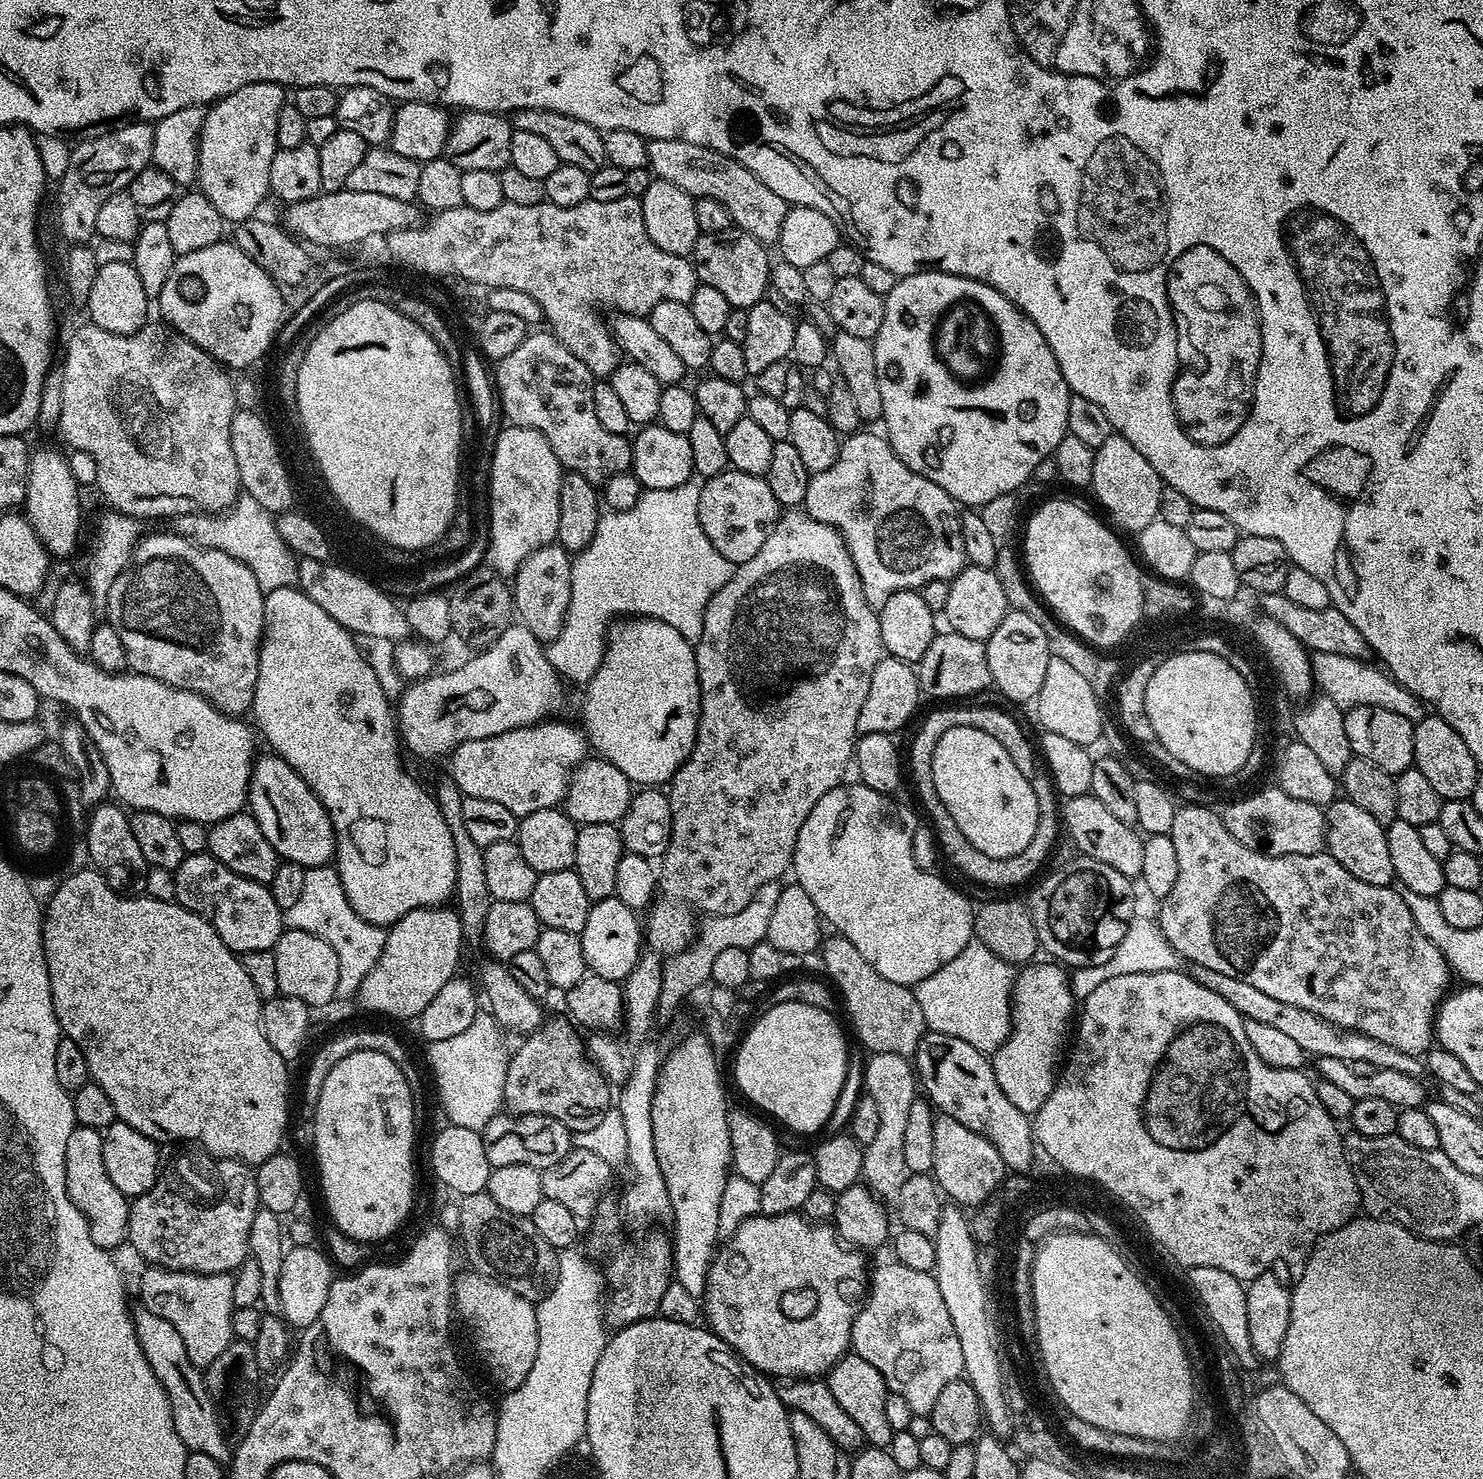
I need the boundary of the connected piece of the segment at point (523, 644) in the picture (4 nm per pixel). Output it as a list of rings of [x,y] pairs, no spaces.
[[[512,622],[488,648],[470,655],[472,657],[461,668],[453,672],[437,671],[423,680],[409,683],[398,698],[398,735],[403,747],[407,751],[409,748],[420,760],[447,757],[463,740],[490,738],[515,728],[530,728],[563,713],[560,711],[564,708],[566,684],[554,666],[550,666],[544,650],[545,645],[530,634],[525,624]]]

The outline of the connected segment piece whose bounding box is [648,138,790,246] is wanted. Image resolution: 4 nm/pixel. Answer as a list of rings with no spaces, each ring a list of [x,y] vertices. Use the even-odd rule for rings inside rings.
[[[658,138],[648,141],[648,168],[657,180],[674,182],[674,186],[682,186],[694,198],[707,198],[722,202],[730,214],[733,225],[746,234],[758,238],[766,246],[779,241],[782,234],[782,222],[786,222],[786,214],[790,205],[762,178],[750,174],[746,166],[742,166],[734,158],[726,154],[718,154],[706,146],[694,146],[694,142],[682,142],[678,138]]]

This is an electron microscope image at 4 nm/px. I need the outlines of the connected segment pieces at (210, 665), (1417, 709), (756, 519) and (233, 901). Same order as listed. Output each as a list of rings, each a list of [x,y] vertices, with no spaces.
[[[171,530],[151,532],[136,543],[130,563],[114,578],[106,601],[106,620],[118,630],[118,638],[126,646],[128,668],[141,676],[205,696],[228,716],[243,717],[252,707],[258,682],[266,593],[258,586],[250,566],[238,558],[222,550],[198,546]]]
[[[1315,653],[1312,656],[1313,681],[1323,695],[1331,698],[1344,711],[1354,709],[1356,706],[1381,706],[1382,710],[1392,710],[1396,714],[1402,714],[1413,726],[1427,718],[1430,708],[1424,700],[1413,692],[1401,688],[1377,665],[1374,665],[1375,667],[1370,664],[1365,665],[1360,661],[1361,659],[1355,656]]]
[[[729,467],[727,470],[718,473],[717,476],[709,476],[700,484],[700,497],[698,498],[698,522],[702,522],[702,530],[706,530],[706,538],[732,565],[745,564],[758,550],[762,550],[762,542],[770,538],[770,534],[776,529],[782,515],[780,503],[774,498],[767,479],[763,476],[746,474],[736,468]]]
[[[207,851],[185,855],[183,862],[174,869],[174,875],[175,903],[210,922],[218,938],[226,942],[231,952],[243,954],[254,950],[271,950],[286,930],[283,911],[278,902],[274,902],[271,887],[242,878],[242,874],[234,874],[234,870],[222,866],[222,862],[208,855]]]

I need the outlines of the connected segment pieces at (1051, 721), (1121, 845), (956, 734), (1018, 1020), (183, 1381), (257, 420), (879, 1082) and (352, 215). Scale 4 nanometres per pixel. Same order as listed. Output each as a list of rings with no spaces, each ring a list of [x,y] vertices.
[[[1052,656],[1046,662],[1046,678],[1042,678],[1042,690],[1038,690],[1034,701],[1036,716],[1040,719],[1044,732],[1062,734],[1070,742],[1081,746],[1092,746],[1092,743],[1104,732],[1104,712],[1100,709],[1101,697],[1097,696],[1094,686],[1066,658]]]
[[[1092,795],[1070,796],[1062,804],[1062,824],[1072,835],[1072,840],[1076,843],[1077,853],[1089,856],[1092,860],[1106,862],[1118,874],[1129,878],[1139,877],[1142,870],[1142,852],[1144,840],[1141,833],[1133,825],[1122,822],[1119,818],[1114,818],[1102,802]]]
[[[958,726],[954,730],[946,730],[942,738],[938,738],[938,746],[934,746],[932,755],[932,781],[934,790],[938,790],[938,798],[950,810],[950,818],[958,822],[958,830],[974,846],[981,857],[992,862],[1008,862],[1022,854],[1026,846],[1030,846],[1030,838],[1034,838],[1034,830],[1038,826],[1038,798],[1032,789],[1033,781],[1028,780],[1029,773],[1017,766],[1006,754],[1006,749],[998,743],[996,736],[986,734],[970,726]]]
[[[1029,963],[1021,971],[1025,972],[1015,977],[1012,989],[1012,1032],[1002,1047],[990,1056],[994,1078],[998,1078],[1002,1094],[1006,1094],[1006,1098],[1010,1098],[1018,1110],[1029,1114],[1035,1114],[1044,1105],[1052,1087],[1056,1085],[1058,1065],[1062,1060],[1060,1047],[1064,1044],[1064,1035],[1067,1032],[1069,1035],[1074,1009],[1078,1004],[1069,973],[1059,963],[1036,963]]]
[[[148,1306],[140,1307],[144,1308],[131,1309],[138,1342],[142,1346],[142,1354],[146,1354],[146,1362],[150,1362],[150,1370],[154,1370],[158,1382],[166,1390],[178,1438],[182,1438],[189,1452],[210,1454],[211,1458],[221,1462],[227,1461],[230,1456],[230,1441],[218,1405],[208,1393],[205,1373],[196,1369],[196,1364],[192,1361],[193,1353],[186,1346],[175,1323],[156,1312],[151,1312]]]
[[[237,410],[230,422],[230,446],[234,446],[234,462],[238,462],[240,487],[255,498],[261,506],[273,514],[287,512],[293,507],[293,477],[288,477],[288,468],[280,457],[276,436],[272,428],[256,410]]]
[[[871,1053],[864,1065],[863,1091],[874,1098],[879,1109],[879,1127],[872,1142],[864,1151],[862,1180],[881,1201],[895,1202],[902,1194],[902,1182],[909,1176],[905,1157],[906,1121],[910,1106],[918,1099],[918,1077],[913,1061],[898,1054]]]
[[[343,188],[341,192],[321,192],[319,196],[306,198],[306,202],[294,202],[287,205],[286,212],[287,231],[301,241],[309,245],[317,244],[320,248],[348,248],[371,236],[384,238],[389,232],[415,228],[422,220],[421,209],[411,200],[399,200],[389,198],[386,194],[369,194],[367,190],[349,188]]]

